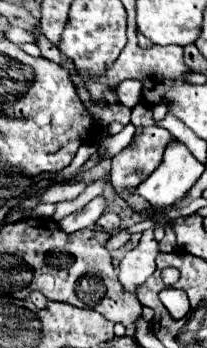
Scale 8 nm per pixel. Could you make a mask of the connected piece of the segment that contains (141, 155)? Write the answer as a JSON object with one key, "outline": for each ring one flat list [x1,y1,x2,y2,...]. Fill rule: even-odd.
{"outline":[[143,102,139,103,132,109,131,122,134,124,136,131,132,138,131,143,124,149,120,154,116,154,112,158,112,170,110,170,110,183,123,198,128,205,138,213,142,213,146,218,153,219,155,222,163,224,165,222,164,217,161,214,157,214,153,211,150,204,141,196,134,196,132,193,126,191,125,189,133,189,138,184,142,178,150,176,150,172,156,170,156,166,162,162,162,154,166,150,166,146,170,144,172,140,172,134,164,128,155,125,152,118,152,108]]}

